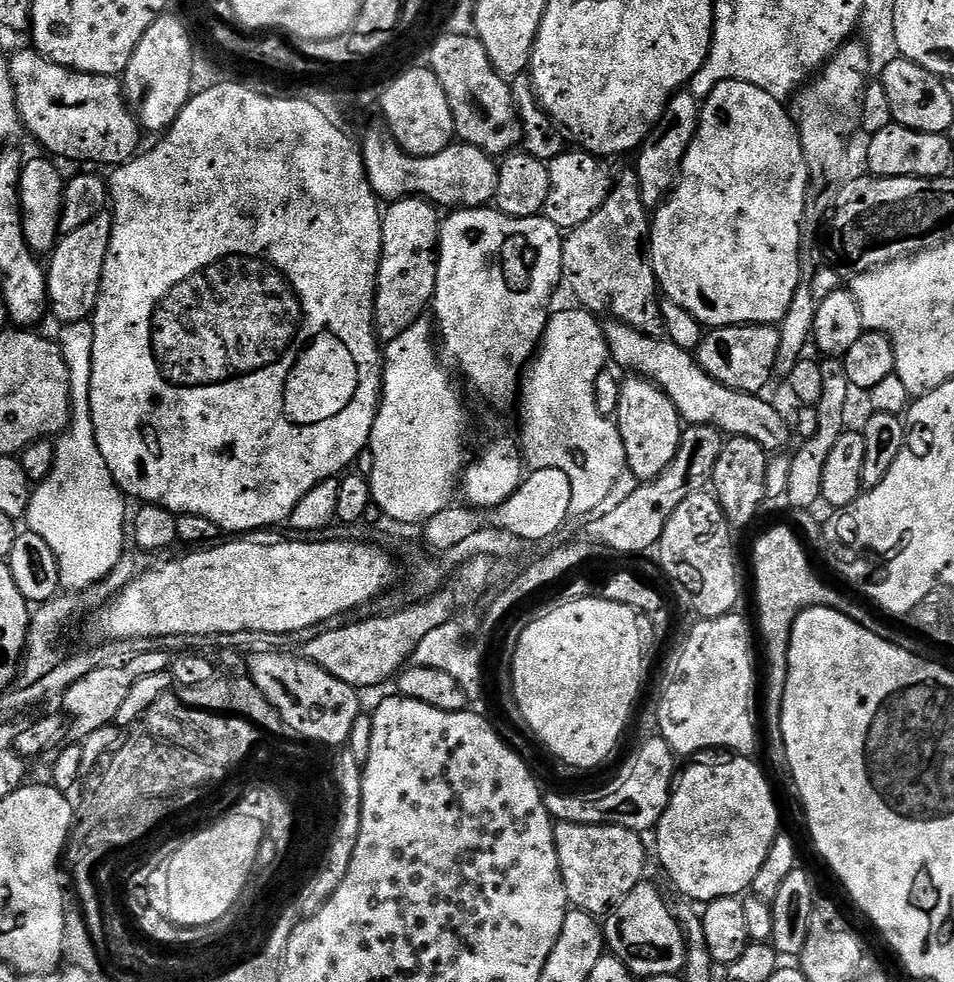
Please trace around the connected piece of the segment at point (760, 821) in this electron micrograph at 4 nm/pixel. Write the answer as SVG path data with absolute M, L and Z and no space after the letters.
M739 754L721 764L692 764L679 773L672 789L672 797L654 829L656 856L668 875L668 880L684 896L707 902L740 896L752 887L770 846L781 831L780 808L772 797L772 788L764 777L765 769L755 764L755 759Z

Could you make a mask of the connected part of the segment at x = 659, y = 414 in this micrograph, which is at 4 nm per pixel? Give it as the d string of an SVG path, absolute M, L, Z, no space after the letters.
M635 374L627 377L629 380L620 388L617 398L614 423L620 432L620 437L628 459L627 471L637 476L637 481L656 480L664 473L666 466L674 462L674 454L678 454L678 442L682 431L682 421L674 402L666 398L666 394L657 384L652 384L645 376Z

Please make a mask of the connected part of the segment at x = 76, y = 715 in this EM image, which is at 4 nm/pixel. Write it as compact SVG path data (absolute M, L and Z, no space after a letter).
M167 652L140 654L130 658L123 667L104 667L103 670L93 670L84 678L79 678L63 694L63 715L70 721L70 736L73 741L82 742L94 730L102 730L115 725L116 715L122 706L122 701L130 695L130 689L138 678L147 678L149 674L167 672L170 668L170 656Z

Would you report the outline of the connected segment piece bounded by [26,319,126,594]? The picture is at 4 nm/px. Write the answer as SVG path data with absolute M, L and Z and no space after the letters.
M91 319L73 324L65 324L59 329L58 343L62 350L62 358L66 362L66 370L70 376L70 406L72 418L67 428L55 441L56 453L54 466L42 483L35 485L28 503L26 517L27 531L38 534L50 550L54 550L54 558L58 558L60 567L60 587L69 593L80 594L83 588L95 589L101 580L118 566L118 558L126 551L126 516L124 520L124 503L126 497L121 492L110 470L106 466L106 458L102 458L102 450L98 450L98 442L94 434L94 418L90 410L90 374L94 374L94 326Z

